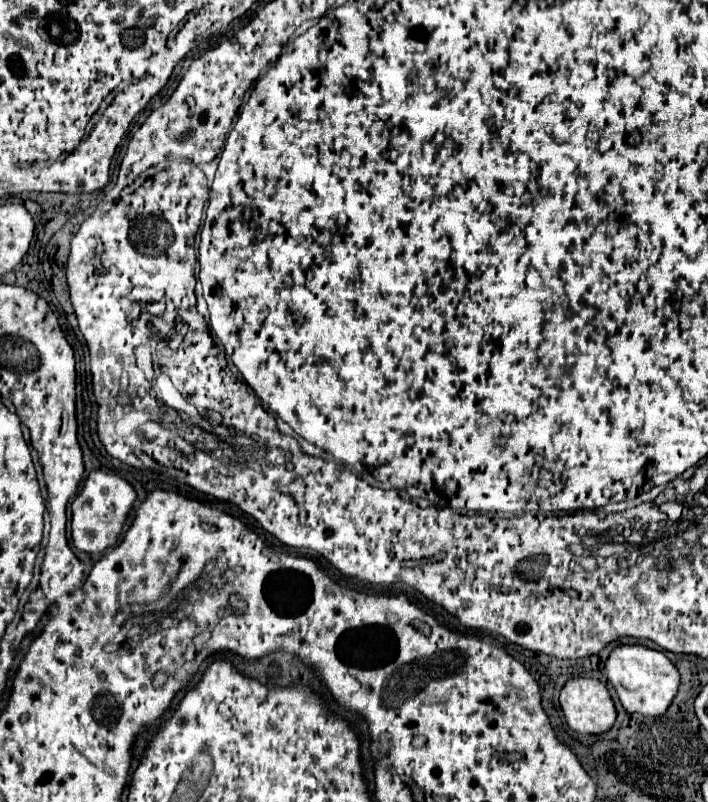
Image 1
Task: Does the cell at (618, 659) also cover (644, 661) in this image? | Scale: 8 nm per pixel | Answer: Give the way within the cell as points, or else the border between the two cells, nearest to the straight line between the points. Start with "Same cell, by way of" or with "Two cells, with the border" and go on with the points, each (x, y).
Same cell, by way of (629, 654)

